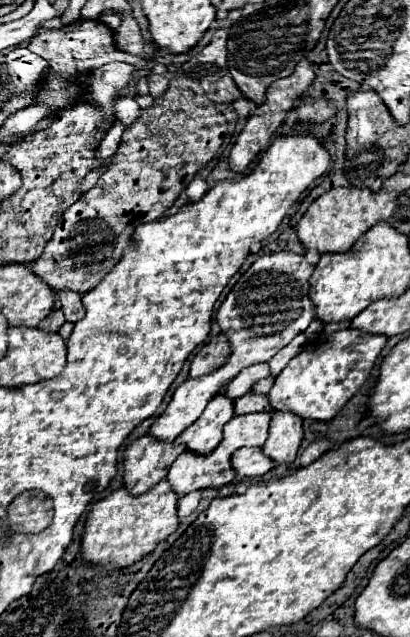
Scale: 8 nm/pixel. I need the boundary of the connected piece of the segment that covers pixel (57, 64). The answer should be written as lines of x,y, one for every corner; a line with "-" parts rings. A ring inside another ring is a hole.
80,19
73,24
63,26
61,30
43,30
35,38
29,40
29,50
45,58
49,64
49,72
43,78
33,98
35,106
47,106
49,110
47,118
51,118
53,114
57,114
59,110
67,106
83,102
83,96
87,96
87,84
85,84
87,76
99,66
119,60
119,62
135,66
135,70
141,72
141,70
149,70
151,64
155,62
153,58
141,58
141,56
133,56
133,54
119,50
113,40
113,30
107,24
97,22
97,20

